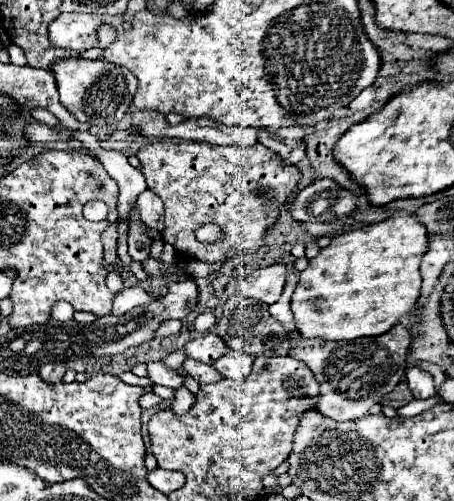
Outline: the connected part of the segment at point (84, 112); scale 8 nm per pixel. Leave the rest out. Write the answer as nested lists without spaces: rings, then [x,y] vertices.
[[[68,57],[64,61],[56,61],[50,69],[56,77],[56,87],[60,93],[60,103],[80,121],[90,123],[96,127],[102,125],[116,125],[130,109],[132,97],[138,89],[136,77],[118,65],[112,65],[104,59],[82,59],[82,57]]]

